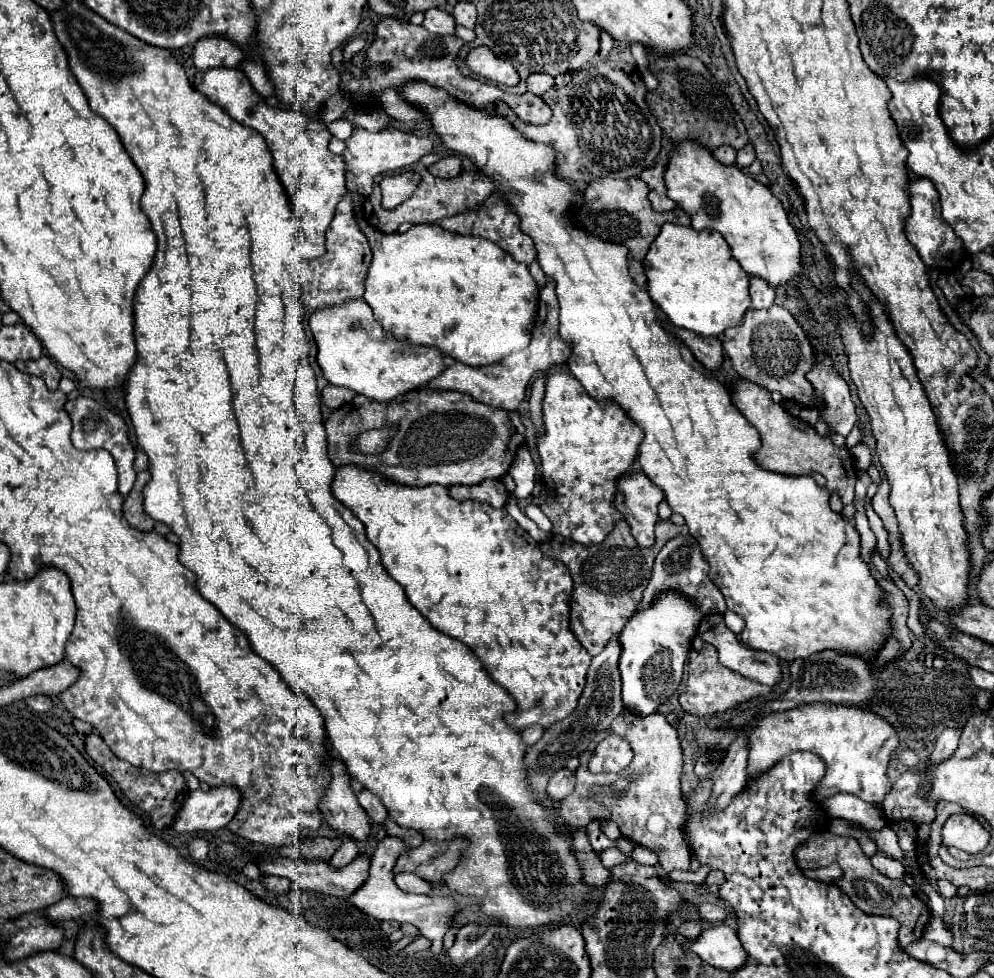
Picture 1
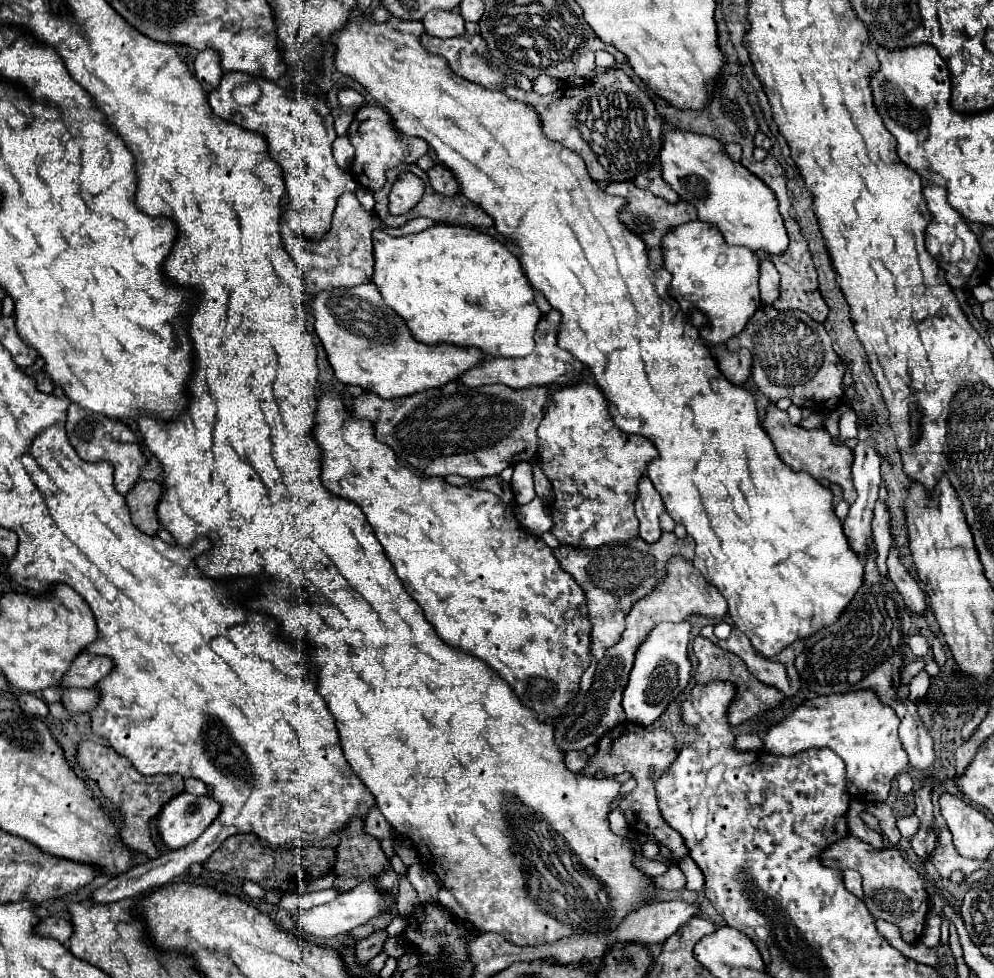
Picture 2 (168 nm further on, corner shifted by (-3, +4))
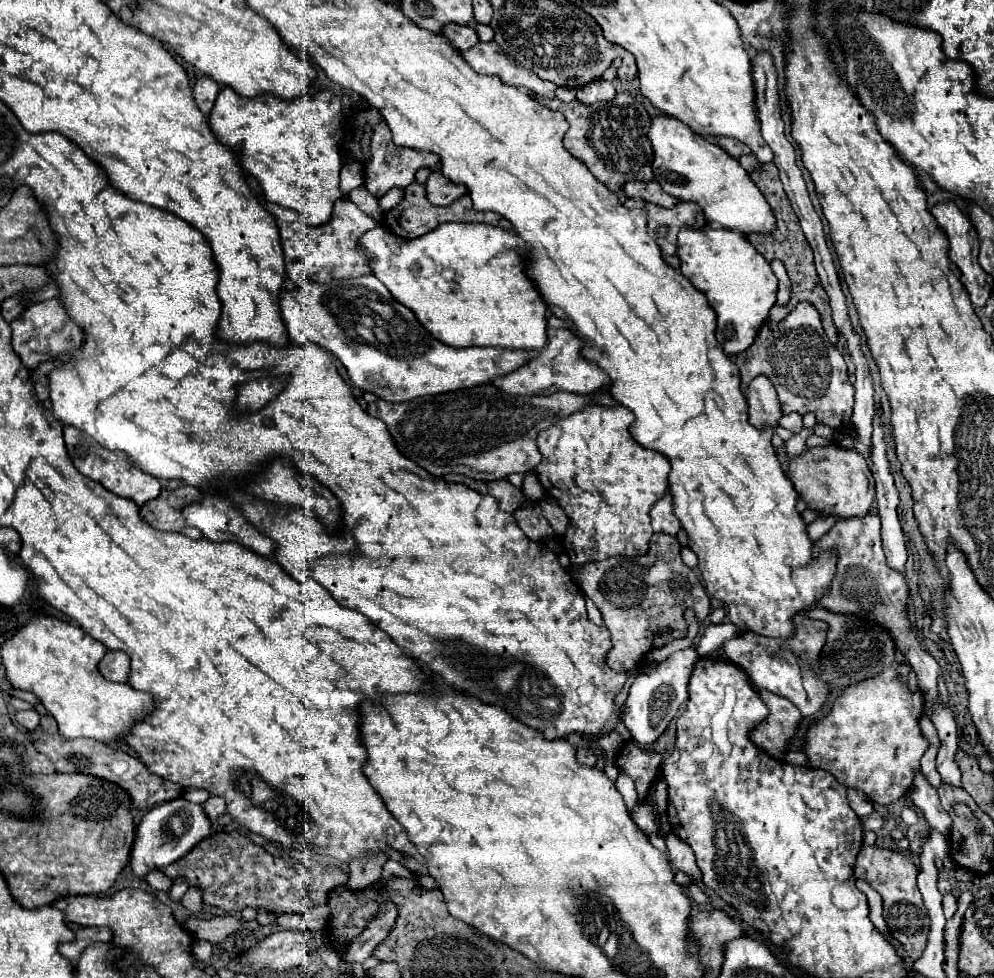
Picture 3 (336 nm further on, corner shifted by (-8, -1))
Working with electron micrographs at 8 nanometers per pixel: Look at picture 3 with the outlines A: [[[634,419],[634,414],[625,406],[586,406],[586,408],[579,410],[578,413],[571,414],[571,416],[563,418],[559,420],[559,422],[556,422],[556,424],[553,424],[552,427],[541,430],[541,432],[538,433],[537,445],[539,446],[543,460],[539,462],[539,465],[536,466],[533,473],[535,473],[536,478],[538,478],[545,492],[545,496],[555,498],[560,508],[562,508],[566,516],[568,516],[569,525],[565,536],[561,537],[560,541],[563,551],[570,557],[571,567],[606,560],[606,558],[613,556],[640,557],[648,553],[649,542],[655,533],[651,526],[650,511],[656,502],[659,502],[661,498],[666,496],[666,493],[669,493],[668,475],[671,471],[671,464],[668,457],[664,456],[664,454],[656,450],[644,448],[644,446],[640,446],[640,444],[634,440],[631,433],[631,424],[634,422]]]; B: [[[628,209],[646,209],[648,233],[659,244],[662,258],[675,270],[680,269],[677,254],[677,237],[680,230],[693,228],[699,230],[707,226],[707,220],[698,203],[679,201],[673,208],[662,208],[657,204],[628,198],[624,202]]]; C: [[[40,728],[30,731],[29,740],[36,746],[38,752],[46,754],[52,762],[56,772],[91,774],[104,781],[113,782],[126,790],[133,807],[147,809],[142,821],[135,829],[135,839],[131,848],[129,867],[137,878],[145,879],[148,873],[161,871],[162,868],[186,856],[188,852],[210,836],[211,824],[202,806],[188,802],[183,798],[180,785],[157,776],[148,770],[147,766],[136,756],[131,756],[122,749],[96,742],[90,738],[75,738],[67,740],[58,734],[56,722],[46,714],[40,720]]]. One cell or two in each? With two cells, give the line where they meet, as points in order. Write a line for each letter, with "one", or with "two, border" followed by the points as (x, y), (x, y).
A: one
B: one
C: two, border (182, 797), (177, 796), (171, 800), (162, 801), (147, 809)

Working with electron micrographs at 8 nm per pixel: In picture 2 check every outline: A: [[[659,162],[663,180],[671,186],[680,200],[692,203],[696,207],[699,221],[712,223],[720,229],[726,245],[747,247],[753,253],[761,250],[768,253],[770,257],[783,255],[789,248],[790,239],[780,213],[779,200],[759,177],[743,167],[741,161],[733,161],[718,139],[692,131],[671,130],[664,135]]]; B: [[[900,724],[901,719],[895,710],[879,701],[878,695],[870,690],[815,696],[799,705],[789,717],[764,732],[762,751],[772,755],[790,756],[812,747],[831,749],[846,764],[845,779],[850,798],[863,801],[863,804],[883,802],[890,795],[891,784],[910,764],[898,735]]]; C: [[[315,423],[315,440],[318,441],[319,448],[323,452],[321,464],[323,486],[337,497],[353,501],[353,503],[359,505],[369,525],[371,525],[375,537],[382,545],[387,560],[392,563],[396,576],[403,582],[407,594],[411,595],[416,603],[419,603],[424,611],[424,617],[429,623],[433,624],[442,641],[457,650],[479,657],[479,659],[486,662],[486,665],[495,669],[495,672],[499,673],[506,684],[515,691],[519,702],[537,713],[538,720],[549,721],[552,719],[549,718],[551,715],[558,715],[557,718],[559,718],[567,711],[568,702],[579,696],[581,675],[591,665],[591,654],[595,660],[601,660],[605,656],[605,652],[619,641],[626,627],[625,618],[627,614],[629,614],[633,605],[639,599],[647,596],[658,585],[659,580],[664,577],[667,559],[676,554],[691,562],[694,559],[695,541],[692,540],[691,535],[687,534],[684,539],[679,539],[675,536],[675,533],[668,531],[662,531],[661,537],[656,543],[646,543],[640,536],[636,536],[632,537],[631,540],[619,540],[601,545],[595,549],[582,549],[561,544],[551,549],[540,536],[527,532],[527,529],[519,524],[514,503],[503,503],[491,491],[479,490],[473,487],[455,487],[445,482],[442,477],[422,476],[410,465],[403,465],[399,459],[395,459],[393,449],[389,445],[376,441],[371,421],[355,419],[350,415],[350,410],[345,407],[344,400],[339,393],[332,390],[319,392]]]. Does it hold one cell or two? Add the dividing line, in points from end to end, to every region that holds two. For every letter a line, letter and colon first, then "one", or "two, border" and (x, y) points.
A: one
B: one
C: two, border (552, 549), (554, 558), (584, 593), (590, 624), (591, 653)

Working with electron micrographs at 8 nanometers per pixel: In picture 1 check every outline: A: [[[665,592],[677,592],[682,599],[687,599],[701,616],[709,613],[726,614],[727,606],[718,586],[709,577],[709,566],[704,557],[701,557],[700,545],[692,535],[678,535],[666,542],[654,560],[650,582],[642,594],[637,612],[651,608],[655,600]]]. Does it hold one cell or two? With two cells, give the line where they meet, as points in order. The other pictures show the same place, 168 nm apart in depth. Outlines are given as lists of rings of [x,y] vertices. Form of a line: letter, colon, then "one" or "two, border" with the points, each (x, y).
A: one

